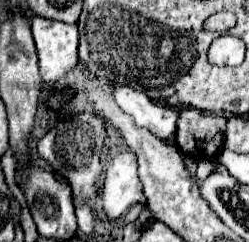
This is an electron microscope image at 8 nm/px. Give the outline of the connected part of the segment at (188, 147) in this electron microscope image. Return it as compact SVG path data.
M182 109L178 119L176 143L184 153L194 155L198 159L214 157L222 149L224 129L224 117L206 115L196 109Z

